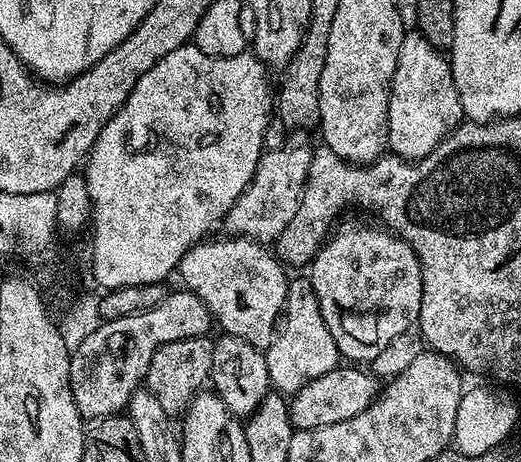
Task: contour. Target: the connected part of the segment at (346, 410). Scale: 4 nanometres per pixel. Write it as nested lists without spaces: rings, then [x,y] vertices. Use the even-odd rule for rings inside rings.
[[[339,365],[294,392],[288,405],[292,426],[297,431],[305,431],[318,429],[322,425],[338,425],[338,421],[350,421],[370,406],[377,394],[378,380],[375,375],[356,365]]]

